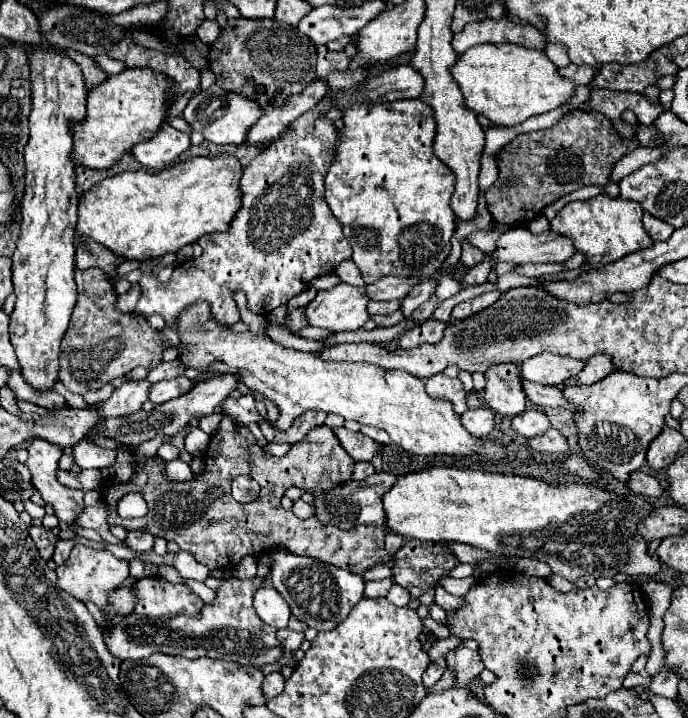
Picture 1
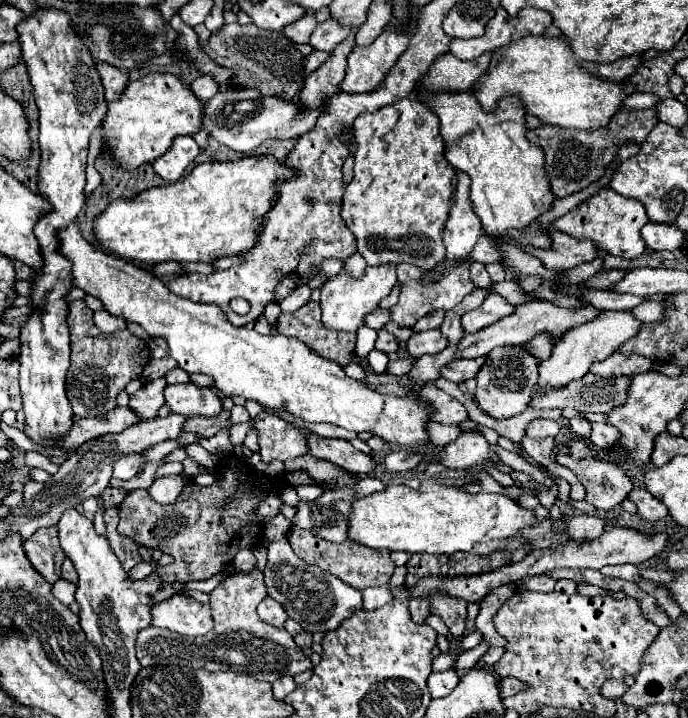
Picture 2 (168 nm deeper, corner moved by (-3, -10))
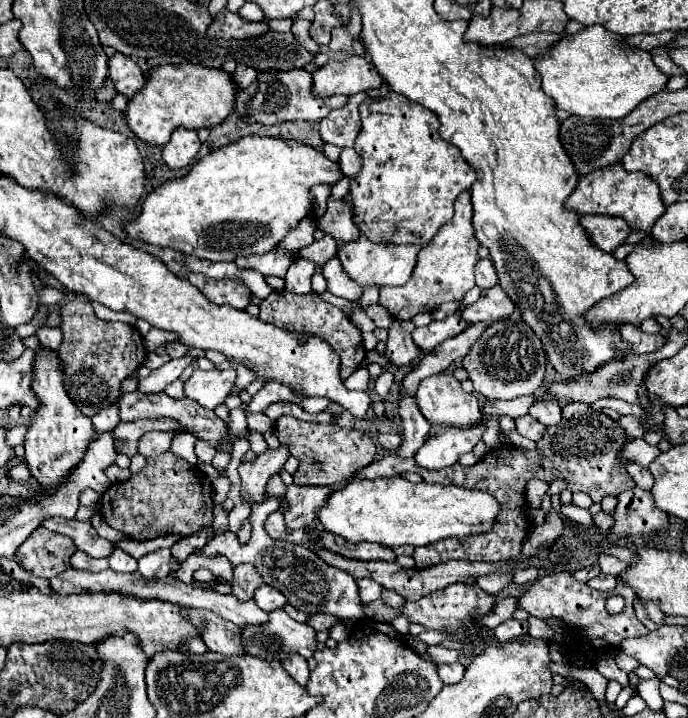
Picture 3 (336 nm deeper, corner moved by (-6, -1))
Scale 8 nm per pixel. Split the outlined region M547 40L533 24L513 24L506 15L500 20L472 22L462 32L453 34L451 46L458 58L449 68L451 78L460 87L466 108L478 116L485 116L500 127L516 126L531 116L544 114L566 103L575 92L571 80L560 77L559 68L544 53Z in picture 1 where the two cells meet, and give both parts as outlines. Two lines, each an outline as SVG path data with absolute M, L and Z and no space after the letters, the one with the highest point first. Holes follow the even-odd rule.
M506 15L500 20L472 22L462 32L453 34L451 46L457 56L480 44L516 44L530 50L544 51L547 40L533 24L513 24Z
M504 43L469 48L450 66L449 74L462 91L464 105L476 117L485 116L497 126L512 127L562 106L573 96L574 82L560 77L558 70L544 51Z

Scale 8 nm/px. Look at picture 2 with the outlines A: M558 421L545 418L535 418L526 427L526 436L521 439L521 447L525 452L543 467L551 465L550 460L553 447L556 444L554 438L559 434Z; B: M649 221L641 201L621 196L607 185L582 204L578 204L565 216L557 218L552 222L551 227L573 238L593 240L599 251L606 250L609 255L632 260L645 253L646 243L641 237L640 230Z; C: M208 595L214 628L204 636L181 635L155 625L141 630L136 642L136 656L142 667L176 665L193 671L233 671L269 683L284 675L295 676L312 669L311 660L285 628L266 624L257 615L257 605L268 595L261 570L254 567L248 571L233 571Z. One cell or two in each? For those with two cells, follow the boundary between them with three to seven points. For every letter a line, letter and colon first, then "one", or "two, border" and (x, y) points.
A: two, border (526, 435), (539, 438), (550, 436), (553, 439)
B: one
C: one

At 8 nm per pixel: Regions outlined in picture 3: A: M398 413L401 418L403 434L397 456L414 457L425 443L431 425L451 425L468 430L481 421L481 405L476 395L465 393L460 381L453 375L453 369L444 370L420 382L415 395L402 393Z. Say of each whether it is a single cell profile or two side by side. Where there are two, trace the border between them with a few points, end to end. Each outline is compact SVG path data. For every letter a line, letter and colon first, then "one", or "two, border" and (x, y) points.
A: two, border (415, 395), (414, 400), (417, 409), (432, 424)

